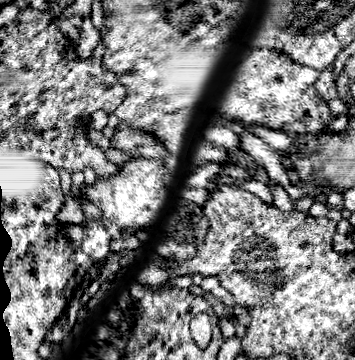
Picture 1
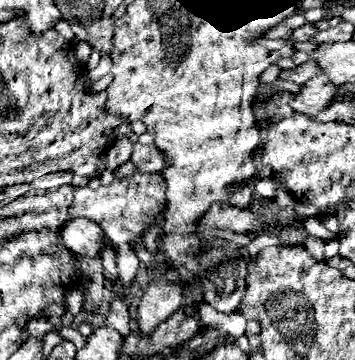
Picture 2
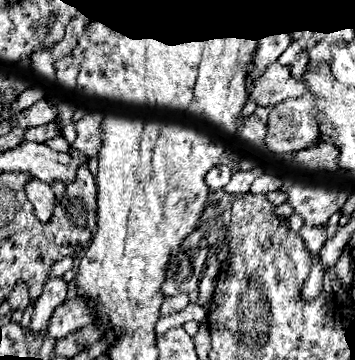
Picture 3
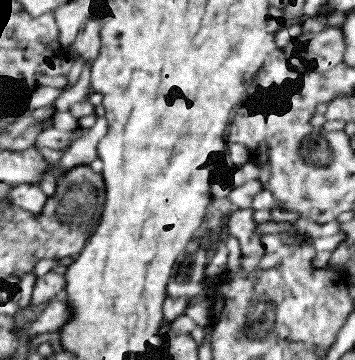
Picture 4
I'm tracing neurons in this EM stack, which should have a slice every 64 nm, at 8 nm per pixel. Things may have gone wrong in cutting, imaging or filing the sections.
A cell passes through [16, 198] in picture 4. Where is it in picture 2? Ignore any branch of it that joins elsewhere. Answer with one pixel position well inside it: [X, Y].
[81, 238]

